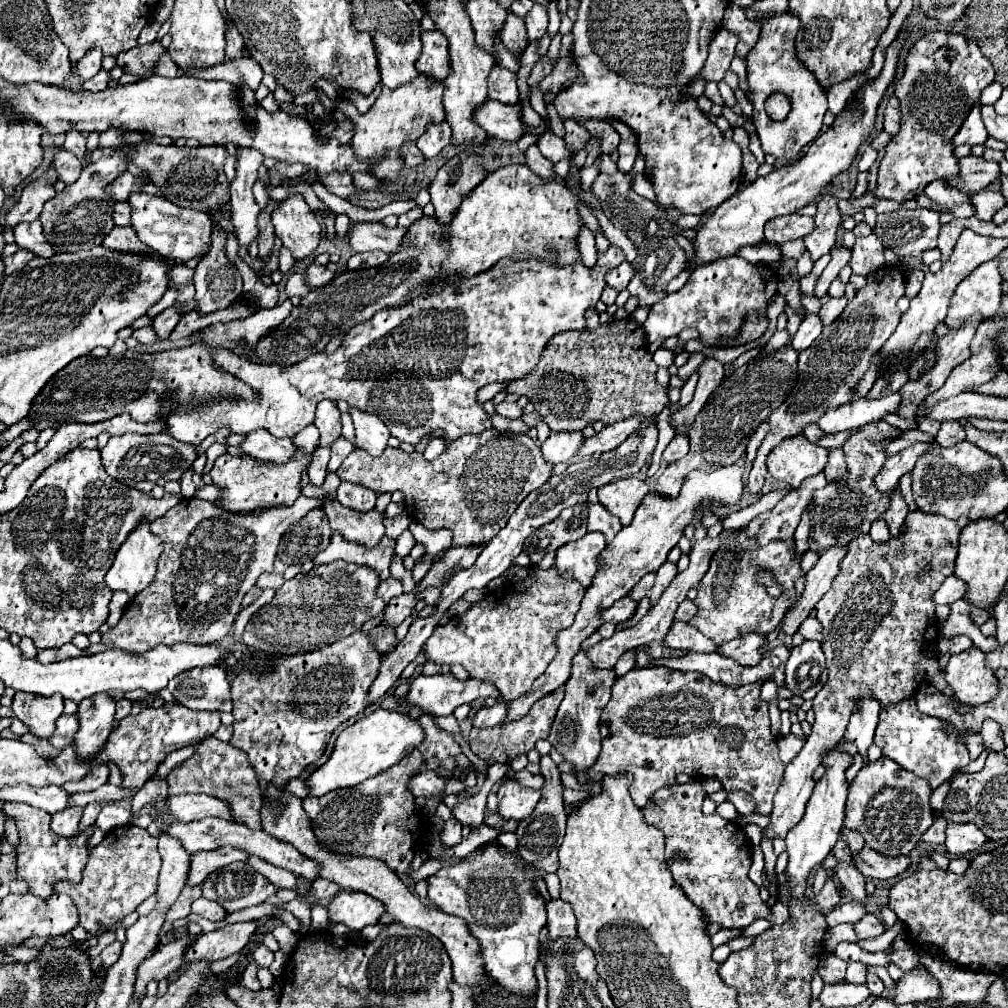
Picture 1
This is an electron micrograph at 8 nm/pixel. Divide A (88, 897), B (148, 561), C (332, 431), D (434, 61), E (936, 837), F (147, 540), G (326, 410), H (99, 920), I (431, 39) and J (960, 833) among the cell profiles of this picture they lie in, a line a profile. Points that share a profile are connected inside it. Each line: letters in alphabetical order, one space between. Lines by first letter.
A H
B F
C G
D I
E
J

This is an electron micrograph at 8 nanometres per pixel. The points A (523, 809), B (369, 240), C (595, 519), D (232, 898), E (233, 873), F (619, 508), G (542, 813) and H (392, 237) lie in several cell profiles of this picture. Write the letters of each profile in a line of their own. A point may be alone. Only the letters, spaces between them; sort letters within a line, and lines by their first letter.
A
B H
C
D E
F
G

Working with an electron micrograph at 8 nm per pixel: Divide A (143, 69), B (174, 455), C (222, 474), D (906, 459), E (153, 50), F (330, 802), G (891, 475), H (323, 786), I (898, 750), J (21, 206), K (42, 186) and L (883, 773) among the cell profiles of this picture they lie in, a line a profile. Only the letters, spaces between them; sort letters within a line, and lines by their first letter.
A E
B
C
D G
F
H
I
J K
L

